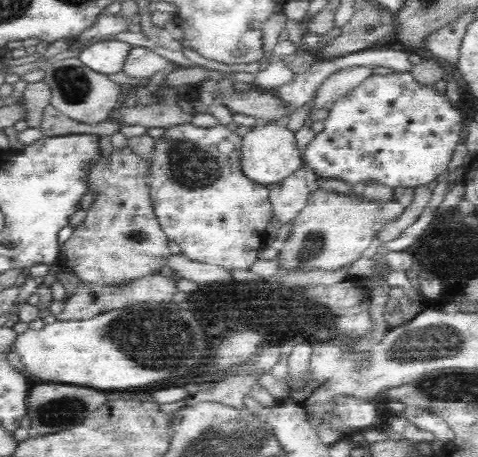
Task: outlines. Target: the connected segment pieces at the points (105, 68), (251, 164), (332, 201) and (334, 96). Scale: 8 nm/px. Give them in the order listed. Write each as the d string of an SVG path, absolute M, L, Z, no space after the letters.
M120 40L99 41L84 48L78 58L90 70L110 76L122 72L130 47L128 43Z
M264 124L251 129L242 137L239 163L246 178L256 186L266 189L276 186L301 168L301 152L295 145L294 132L278 124Z
M316 190L310 194L302 210L294 217L290 236L278 245L278 254L273 259L277 266L277 274L336 272L345 269L370 253L377 241L380 225L400 216L404 207L396 200L380 206L364 197L351 200L337 193Z
M346 68L338 74L332 74L327 82L318 90L316 98L310 104L310 110L304 118L303 126L310 128L314 124L314 116L320 110L328 110L338 100L345 98L356 86L360 85L365 78L372 74L371 68Z

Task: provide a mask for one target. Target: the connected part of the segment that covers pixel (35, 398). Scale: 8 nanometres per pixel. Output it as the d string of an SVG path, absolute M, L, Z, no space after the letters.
M36 383L27 394L27 414L31 418L31 428L36 434L55 434L77 426L90 416L94 410L104 406L110 398L104 392L78 388L78 386L62 386L62 384Z

